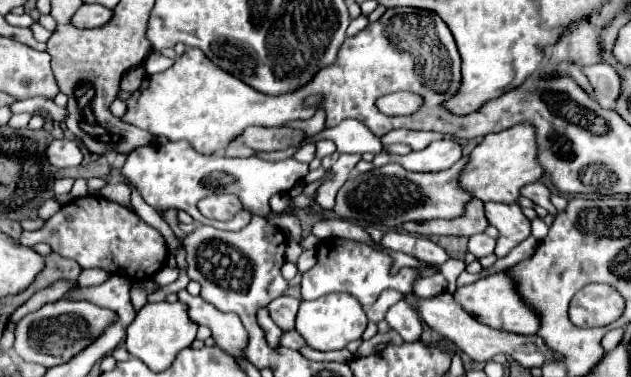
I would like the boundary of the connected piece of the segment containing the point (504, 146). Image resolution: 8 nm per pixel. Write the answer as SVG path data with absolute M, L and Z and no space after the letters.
M518 123L500 133L486 135L482 143L472 151L468 167L462 171L460 183L468 189L476 199L500 201L500 203L516 203L520 197L520 189L528 183L536 183L544 175L536 159L536 131L530 123Z

